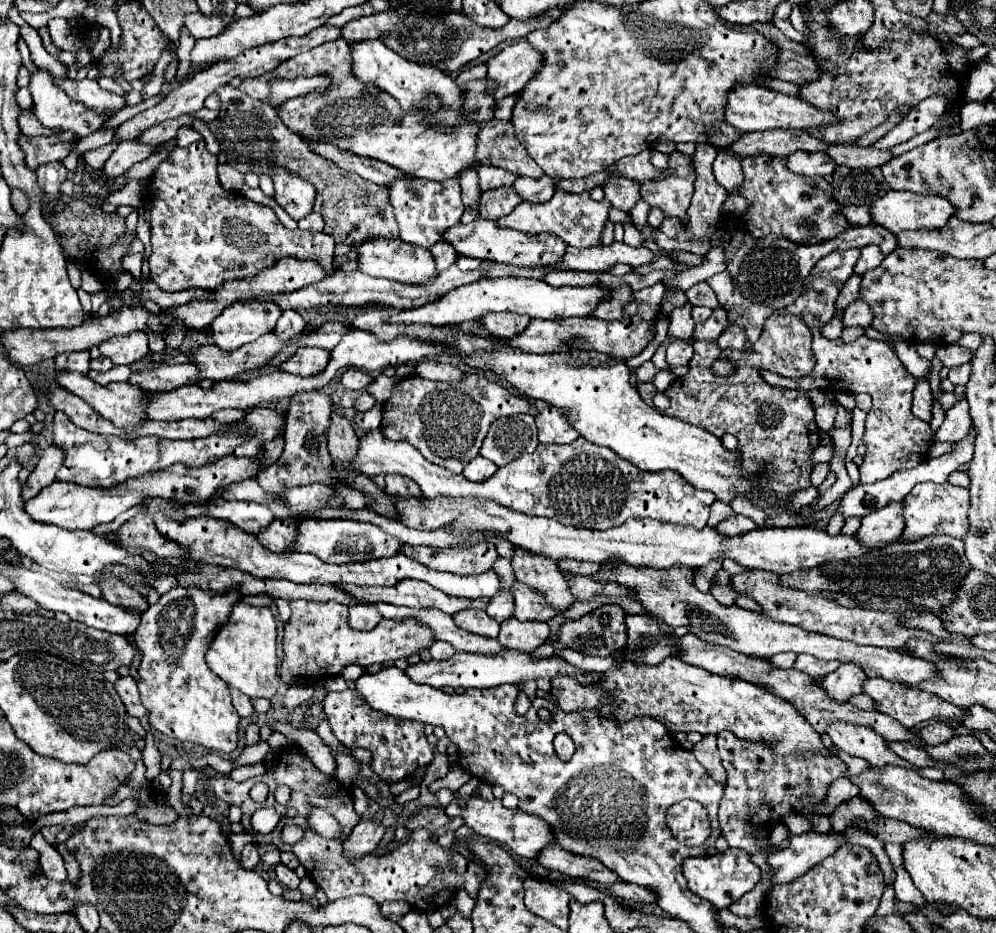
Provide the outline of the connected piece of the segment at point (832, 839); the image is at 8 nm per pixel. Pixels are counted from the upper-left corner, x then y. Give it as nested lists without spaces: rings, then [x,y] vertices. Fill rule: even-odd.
[[[788,830],[786,839],[788,839],[788,847],[768,857],[768,863],[774,873],[772,885],[788,883],[800,877],[802,873],[806,873],[808,869],[812,869],[814,865],[836,853],[836,849],[848,841],[844,833],[836,833],[836,831],[828,835],[818,835],[812,831],[794,835]]]

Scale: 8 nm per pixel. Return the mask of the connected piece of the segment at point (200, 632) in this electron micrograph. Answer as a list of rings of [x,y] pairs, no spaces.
[[[174,587],[142,613],[140,627],[136,629],[136,643],[142,651],[138,689],[142,705],[150,713],[150,727],[158,733],[222,753],[236,749],[240,715],[232,707],[228,685],[210,671],[204,653],[212,633],[218,625],[226,623],[230,607],[238,599],[238,591],[214,593],[196,587]]]

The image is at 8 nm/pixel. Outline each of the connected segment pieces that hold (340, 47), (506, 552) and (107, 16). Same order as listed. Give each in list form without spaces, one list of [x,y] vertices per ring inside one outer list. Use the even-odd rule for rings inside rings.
[[[344,39],[324,43],[298,57],[282,61],[274,71],[268,71],[260,77],[244,79],[240,89],[252,99],[266,99],[270,95],[272,81],[314,75],[326,75],[332,81],[326,93],[308,93],[304,97],[288,99],[278,107],[280,119],[306,141],[328,143],[360,157],[384,161],[418,179],[444,181],[474,165],[476,135],[480,131],[476,123],[464,123],[460,129],[456,129],[456,133],[440,133],[426,125],[422,117],[404,113],[392,95],[384,93],[374,83],[360,81],[352,73],[352,45]]]
[[[490,535],[489,537],[486,537],[487,541],[490,541],[490,543],[494,543],[496,545],[496,549],[498,549],[498,555],[500,557],[512,557],[512,543],[508,543],[504,537],[494,537]]]
[[[114,7],[98,9],[97,21],[102,27],[111,32],[111,45],[117,48],[120,43],[121,27],[119,25],[116,9]]]

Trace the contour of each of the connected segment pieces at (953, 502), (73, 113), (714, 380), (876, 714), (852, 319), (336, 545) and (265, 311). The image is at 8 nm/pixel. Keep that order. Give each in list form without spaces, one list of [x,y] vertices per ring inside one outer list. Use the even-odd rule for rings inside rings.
[[[918,483],[908,497],[904,499],[904,541],[920,541],[930,535],[950,535],[954,539],[964,539],[970,531],[970,519],[968,519],[968,509],[970,509],[970,493],[966,487],[956,487],[952,483]]]
[[[44,69],[30,77],[28,89],[34,97],[34,113],[48,129],[70,131],[80,139],[84,133],[94,133],[104,125],[104,117],[96,117],[84,105],[72,101],[54,81],[52,73]]]
[[[696,341],[696,343],[692,343],[692,347],[694,347],[694,357],[692,357],[692,361],[690,361],[690,373],[688,375],[684,375],[684,377],[678,377],[678,379],[674,379],[672,381],[672,385],[664,391],[666,393],[666,397],[670,399],[670,407],[666,409],[666,411],[662,411],[662,413],[666,413],[666,415],[672,415],[672,417],[678,417],[678,419],[682,419],[682,421],[686,421],[686,423],[692,423],[692,425],[698,425],[698,427],[702,427],[702,429],[706,429],[706,431],[710,431],[712,435],[716,435],[716,437],[722,437],[724,433],[732,433],[736,439],[738,439],[738,443],[740,443],[740,453],[742,453],[742,461],[743,466],[742,469],[746,471],[746,473],[757,473],[759,469],[764,465],[766,476],[764,478],[759,478],[756,476],[756,479],[762,479],[760,481],[760,485],[764,485],[766,489],[770,489],[770,491],[774,491],[774,493],[778,493],[778,495],[782,495],[782,497],[786,497],[788,493],[794,493],[794,491],[802,491],[802,489],[808,489],[812,483],[810,483],[810,473],[812,473],[812,469],[814,469],[814,461],[810,461],[810,453],[812,453],[812,449],[814,447],[818,447],[818,443],[820,443],[820,429],[818,429],[818,425],[816,425],[816,419],[814,419],[814,407],[812,407],[812,401],[806,397],[806,393],[802,393],[802,391],[788,391],[788,389],[778,389],[778,387],[772,387],[772,385],[768,385],[764,379],[760,376],[760,369],[758,369],[758,355],[756,355],[756,351],[752,349],[748,349],[744,353],[742,350],[734,350],[730,348],[726,349],[718,349],[716,347],[716,343],[712,343],[712,341]],[[718,358],[726,358],[736,364],[737,371],[732,373],[730,377],[718,377],[718,375],[714,375],[712,373],[712,363],[716,361]]]
[[[686,633],[684,637],[676,637],[672,635],[670,639],[672,645],[676,645],[676,655],[682,659],[682,661],[688,661],[690,665],[696,665],[696,667],[702,667],[710,673],[716,673],[716,675],[724,675],[724,677],[734,677],[734,679],[742,679],[742,681],[750,681],[758,687],[764,687],[768,689],[770,693],[786,699],[788,703],[792,703],[804,717],[806,721],[818,731],[818,733],[824,733],[824,725],[828,725],[830,721],[834,719],[844,719],[844,721],[852,721],[852,723],[858,723],[858,725],[870,725],[876,733],[880,733],[880,737],[884,737],[886,741],[910,741],[912,745],[916,747],[924,747],[918,739],[918,735],[912,735],[904,725],[900,725],[898,721],[892,721],[892,717],[880,713],[880,711],[862,711],[850,703],[838,703],[834,699],[828,697],[828,693],[812,679],[808,677],[806,673],[800,673],[796,669],[780,669],[780,667],[774,667],[768,659],[760,659],[760,657],[748,657],[744,653],[736,653],[732,649],[726,649],[726,647],[720,647],[720,645],[712,645],[712,643],[706,643],[702,639],[698,639],[696,635],[692,633]]]
[[[854,301],[846,307],[844,315],[842,315],[842,323],[844,323],[844,329],[846,327],[870,327],[872,323],[872,311],[868,309],[868,305],[864,305],[864,301]]]
[[[304,519],[298,523],[296,539],[290,543],[288,551],[312,553],[318,555],[322,561],[330,563],[352,563],[352,561],[370,561],[378,557],[392,557],[398,553],[402,543],[390,535],[386,535],[380,527],[362,521],[348,521],[348,519]]]
[[[234,303],[226,307],[218,317],[214,317],[210,323],[210,337],[220,349],[234,351],[272,331],[280,311],[282,309],[276,303]]]

